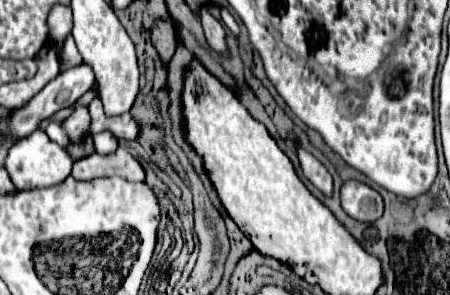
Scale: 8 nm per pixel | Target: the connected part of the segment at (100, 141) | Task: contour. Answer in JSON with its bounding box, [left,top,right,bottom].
[93,132,117,154]

